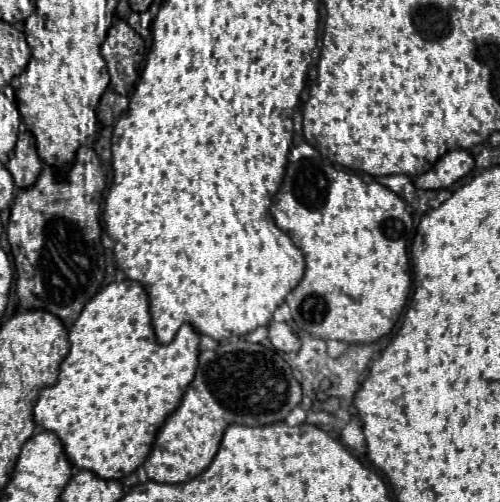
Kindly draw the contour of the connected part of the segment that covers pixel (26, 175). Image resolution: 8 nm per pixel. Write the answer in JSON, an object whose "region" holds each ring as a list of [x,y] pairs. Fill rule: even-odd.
{"region":[[[21,130],[19,134],[19,142],[15,146],[15,154],[11,156],[11,160],[5,164],[7,170],[13,174],[15,178],[15,186],[17,188],[27,188],[35,182],[35,178],[41,172],[41,158],[35,150],[35,138],[29,130]]]}

